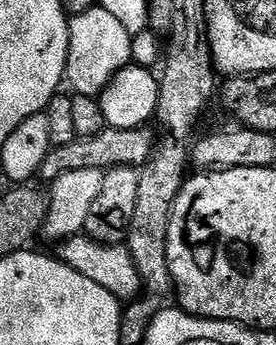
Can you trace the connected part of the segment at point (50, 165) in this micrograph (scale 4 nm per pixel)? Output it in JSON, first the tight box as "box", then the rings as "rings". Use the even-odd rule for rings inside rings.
{"box":[38,128,157,183],"rings":[[[100,128],[100,133],[92,137],[76,136],[71,143],[65,146],[53,147],[49,155],[45,155],[45,163],[41,163],[38,180],[50,183],[61,179],[61,175],[69,175],[69,171],[89,171],[90,169],[138,169],[142,170],[150,159],[155,156],[157,133],[154,128],[142,129],[109,129]]]}

